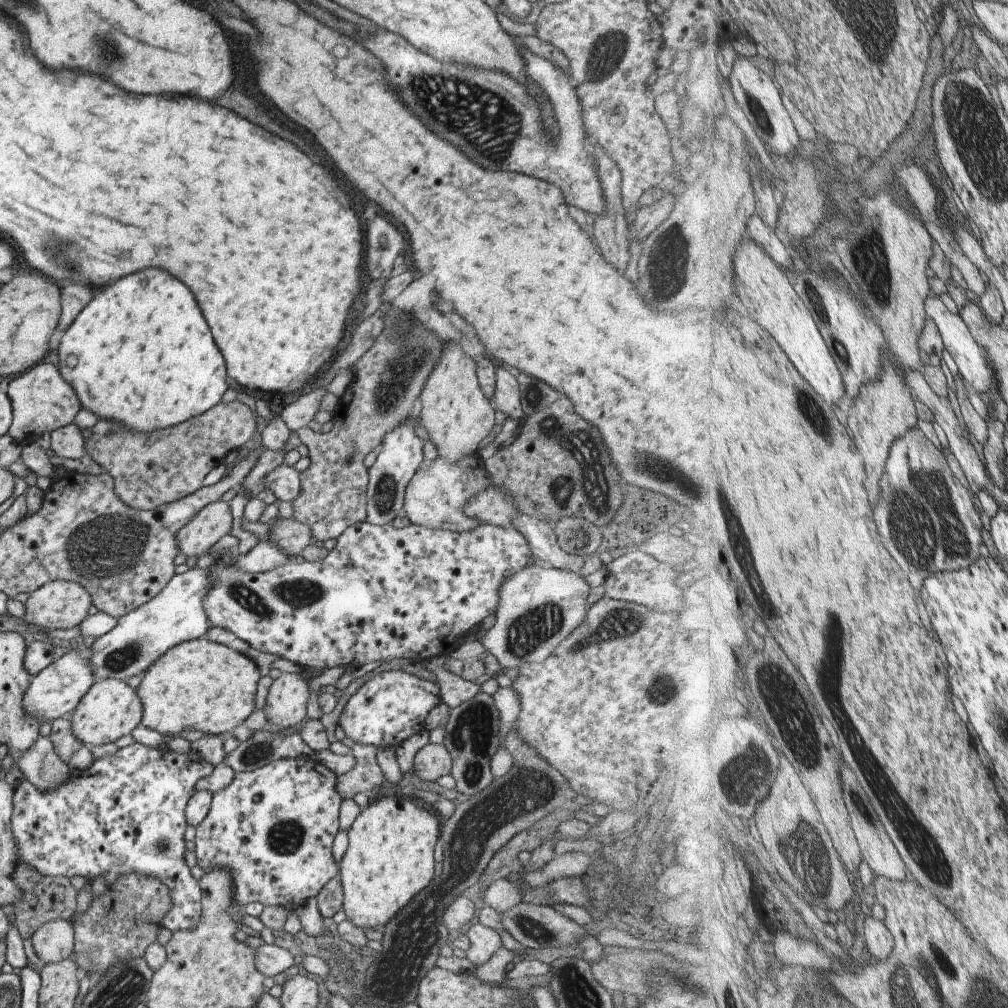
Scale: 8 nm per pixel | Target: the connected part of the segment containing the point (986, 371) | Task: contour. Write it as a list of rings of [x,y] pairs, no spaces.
[[[934,294],[927,300],[927,310],[929,317],[934,320],[939,328],[945,348],[951,354],[958,366],[958,372],[963,376],[969,388],[977,390],[978,393],[986,392],[991,394],[992,388],[995,387],[995,383],[993,382],[993,370],[989,365],[985,350],[980,346],[978,340],[976,340],[972,329],[966,324],[963,315],[960,313],[954,314],[954,312],[944,304],[944,300]]]

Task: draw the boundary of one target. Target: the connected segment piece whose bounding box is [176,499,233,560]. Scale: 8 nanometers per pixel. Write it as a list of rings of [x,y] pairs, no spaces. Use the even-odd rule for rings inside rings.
[[[221,499],[211,502],[176,532],[180,554],[184,554],[186,560],[206,554],[218,540],[231,532],[232,525],[230,503]]]

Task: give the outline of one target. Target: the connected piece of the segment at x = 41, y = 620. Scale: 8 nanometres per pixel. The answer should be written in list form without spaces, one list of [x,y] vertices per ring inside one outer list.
[[[54,580],[30,594],[24,606],[25,613],[21,620],[26,624],[34,624],[47,630],[70,629],[89,616],[88,610],[92,606],[92,598],[88,590],[78,582]]]

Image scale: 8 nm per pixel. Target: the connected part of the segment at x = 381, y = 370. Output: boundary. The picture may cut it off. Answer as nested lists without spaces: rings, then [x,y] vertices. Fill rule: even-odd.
[[[390,303],[390,310],[384,314],[386,320],[382,334],[378,334],[370,350],[354,364],[356,376],[338,399],[331,431],[316,433],[308,426],[296,430],[302,444],[308,448],[307,457],[311,464],[300,472],[300,493],[290,503],[294,511],[292,518],[308,526],[312,532],[310,544],[337,539],[346,528],[366,521],[369,472],[362,461],[366,454],[382,445],[388,432],[404,424],[408,418],[415,418],[415,407],[418,407],[430,371],[438,364],[446,344],[453,341],[454,333],[441,339],[430,328],[425,328],[417,317],[414,322],[415,316],[408,316],[406,311]],[[400,316],[404,316],[404,320],[400,320]],[[398,324],[408,328],[402,338],[398,336],[400,330],[396,330]]]

